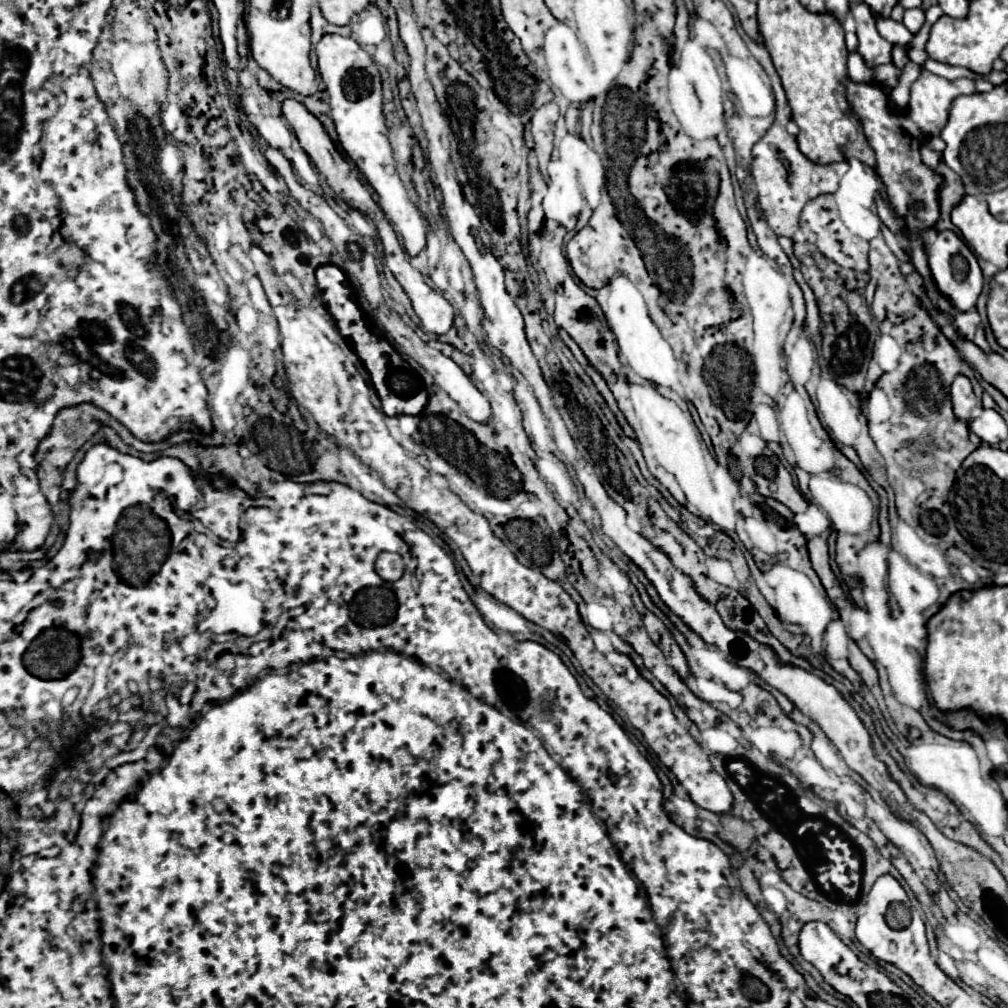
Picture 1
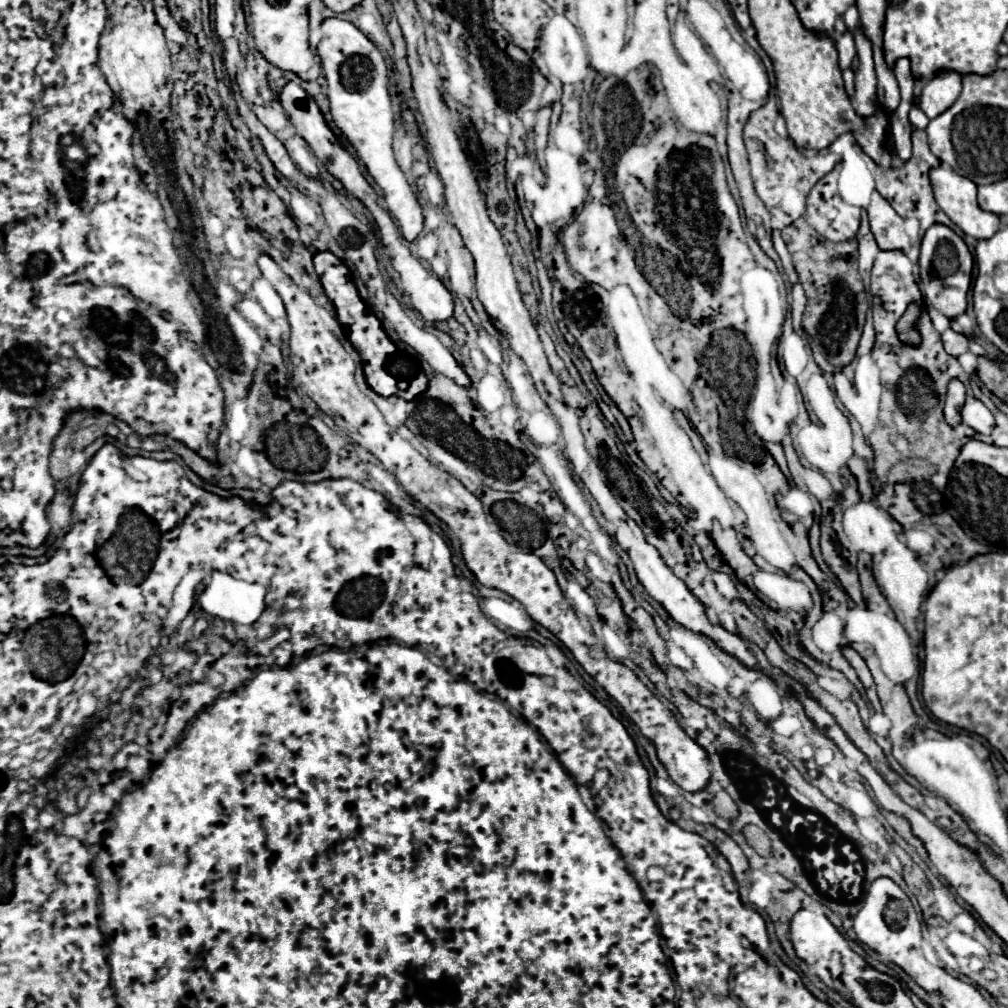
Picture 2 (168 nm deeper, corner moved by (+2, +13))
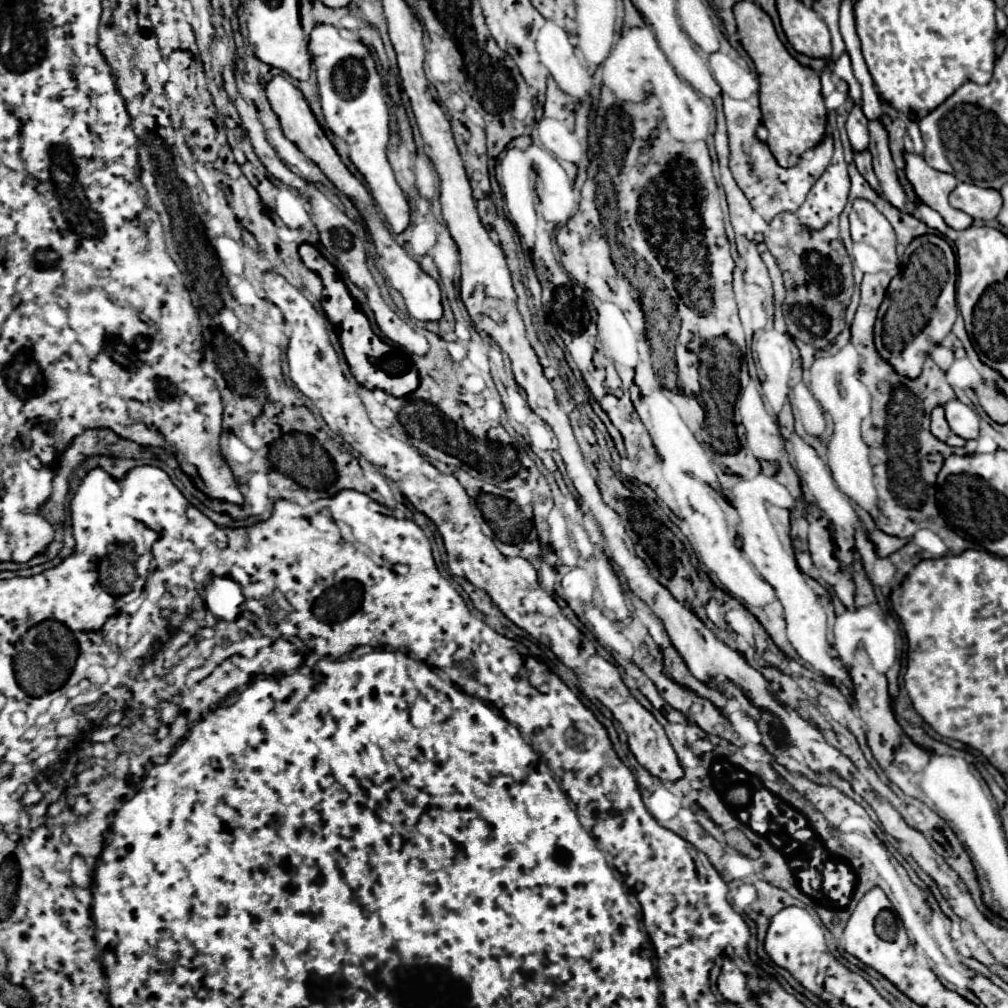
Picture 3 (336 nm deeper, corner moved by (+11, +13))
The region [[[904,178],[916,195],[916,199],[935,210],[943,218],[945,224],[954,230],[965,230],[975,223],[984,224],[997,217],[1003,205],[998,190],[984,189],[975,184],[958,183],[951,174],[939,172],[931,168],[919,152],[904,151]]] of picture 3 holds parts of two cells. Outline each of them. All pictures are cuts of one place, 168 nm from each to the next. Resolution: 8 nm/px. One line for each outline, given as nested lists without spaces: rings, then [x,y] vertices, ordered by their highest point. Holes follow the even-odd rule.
[[[904,151],[903,158],[904,178],[918,201],[939,213],[945,224],[954,230],[965,230],[975,224],[971,216],[949,204],[948,196],[956,188],[958,180],[951,174],[931,168],[919,152]]]
[[[957,183],[948,199],[953,208],[963,211],[975,223],[981,224],[996,218],[1003,205],[998,190],[984,189],[968,183]]]

